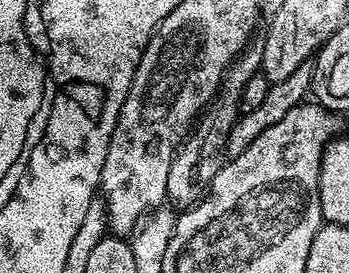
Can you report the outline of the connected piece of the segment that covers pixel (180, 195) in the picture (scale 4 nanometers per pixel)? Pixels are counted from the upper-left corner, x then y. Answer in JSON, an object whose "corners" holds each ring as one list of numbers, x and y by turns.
{"corners":[[250,41,249,45,233,59,229,69,225,71,225,78,221,81,221,87,217,90,216,96,201,111,201,117,193,123,193,129,178,148,176,156,173,157,171,172,167,172,167,198,170,203,174,202,172,203,174,207,196,206,205,197,211,180,215,180,215,176,221,171,227,158,225,152,227,136,231,136,231,128,239,117,243,88,247,80,251,80,251,76,260,71,262,60,263,41]]}

